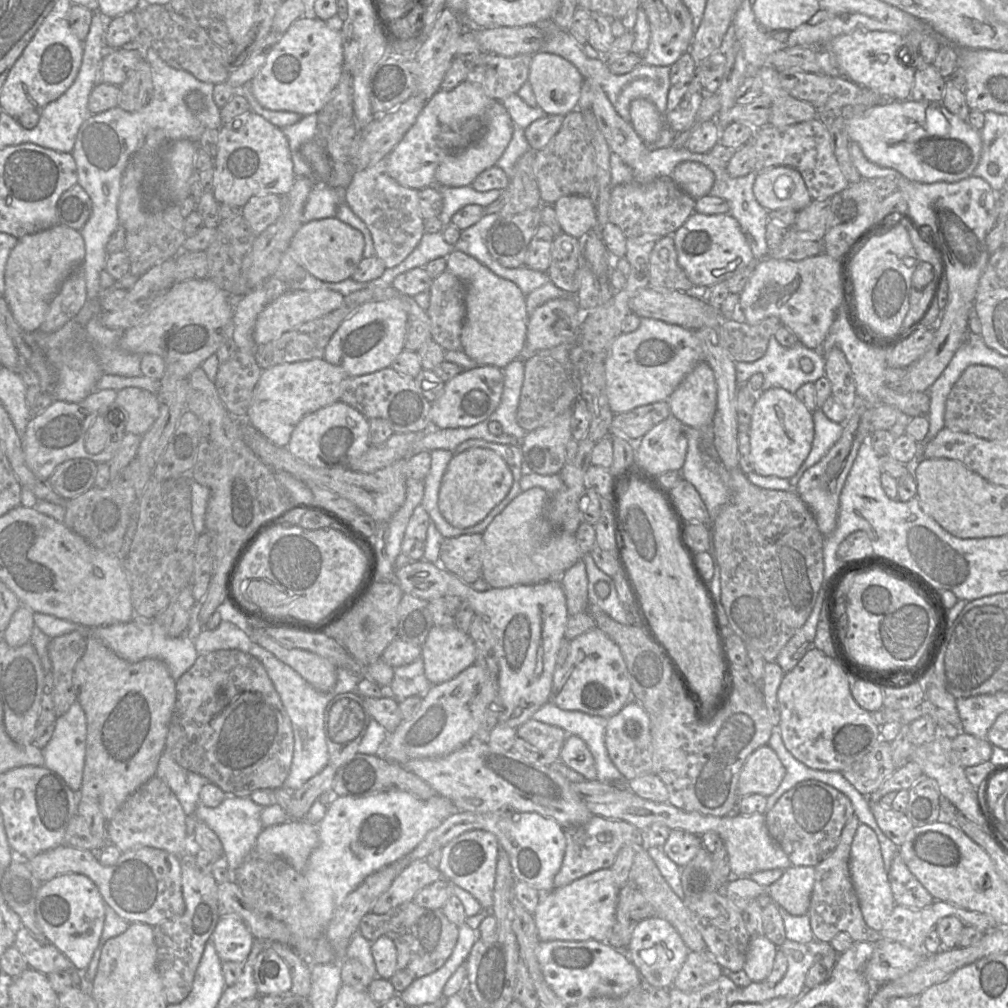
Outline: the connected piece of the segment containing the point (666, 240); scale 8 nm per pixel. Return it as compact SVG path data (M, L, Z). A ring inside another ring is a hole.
M673 235L663 236L650 254L649 287L685 292L693 286L678 263Z

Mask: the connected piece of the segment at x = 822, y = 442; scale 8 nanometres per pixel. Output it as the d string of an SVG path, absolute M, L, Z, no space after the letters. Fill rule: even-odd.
M821 409L814 410L812 418L814 423L812 448L797 473L789 479L793 488L797 486L804 472L819 462L842 435L843 424L829 420Z

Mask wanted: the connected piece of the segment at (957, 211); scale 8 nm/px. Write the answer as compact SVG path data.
M849 142L852 162L862 179L894 178L898 190L908 204L908 214L926 229L939 248L946 268L948 301L935 325L934 337L924 354L906 368L898 387L905 391L927 391L942 373L962 343L968 330L968 315L974 306L979 279L988 263L990 253L986 235L992 226L992 209L998 193L982 178L970 176L954 183L919 183L911 181L892 168L869 161L860 146Z

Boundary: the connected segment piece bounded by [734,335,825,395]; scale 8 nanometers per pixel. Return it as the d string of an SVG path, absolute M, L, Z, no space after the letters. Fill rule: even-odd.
M773 336L770 337L768 347L764 356L754 362L734 362L735 378L738 383L746 383L750 377L756 373L763 374L764 380L760 391L770 388L783 388L795 395L796 391L805 383L814 383L819 378L825 376L824 354L821 352L821 345L816 349L804 346L800 341L792 347L784 347ZM802 358L809 358L813 363L813 370L805 373L801 370L799 361Z

